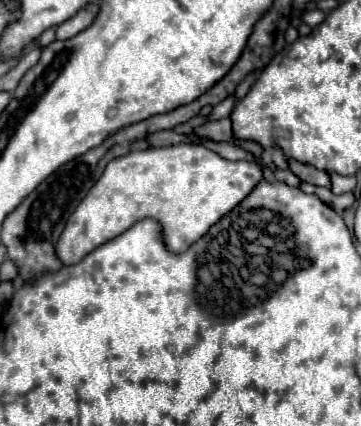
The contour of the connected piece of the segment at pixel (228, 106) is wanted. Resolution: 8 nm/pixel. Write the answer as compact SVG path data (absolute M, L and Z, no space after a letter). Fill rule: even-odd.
M234 97L224 99L222 103L218 103L208 116L208 120L219 120L228 117L234 108Z

